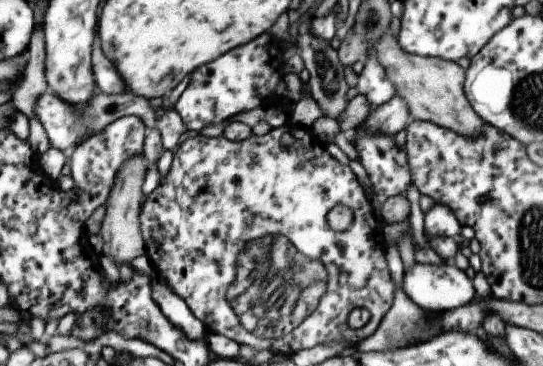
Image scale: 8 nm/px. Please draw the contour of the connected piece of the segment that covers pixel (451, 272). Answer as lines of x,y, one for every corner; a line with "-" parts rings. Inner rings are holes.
415,263
411,270
404,271
402,289
411,302
425,312
441,313
453,310
470,304
475,298
472,279
468,279
464,271
457,269
453,263
435,266

